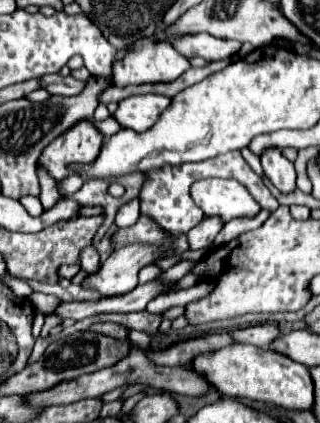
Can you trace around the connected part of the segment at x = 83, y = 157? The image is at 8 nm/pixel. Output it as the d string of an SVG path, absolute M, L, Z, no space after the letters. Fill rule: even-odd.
M83 120L77 122L77 126L71 126L71 130L63 132L59 138L55 138L43 150L39 162L59 182L69 174L65 168L69 162L93 162L101 150L101 144L103 134L91 120Z

